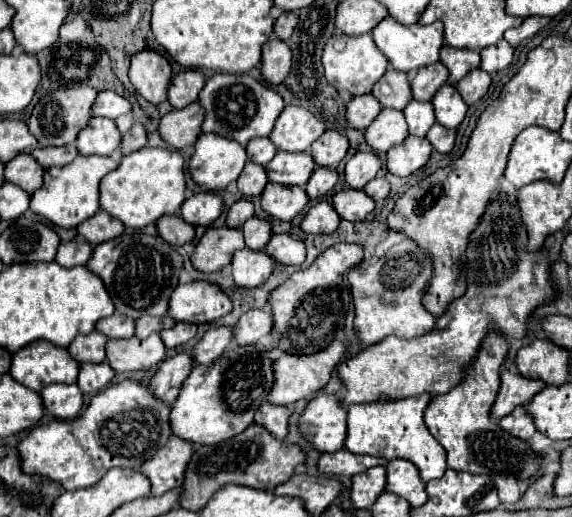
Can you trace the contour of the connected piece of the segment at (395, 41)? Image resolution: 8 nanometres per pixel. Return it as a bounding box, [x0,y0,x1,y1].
[372,16,444,72]

